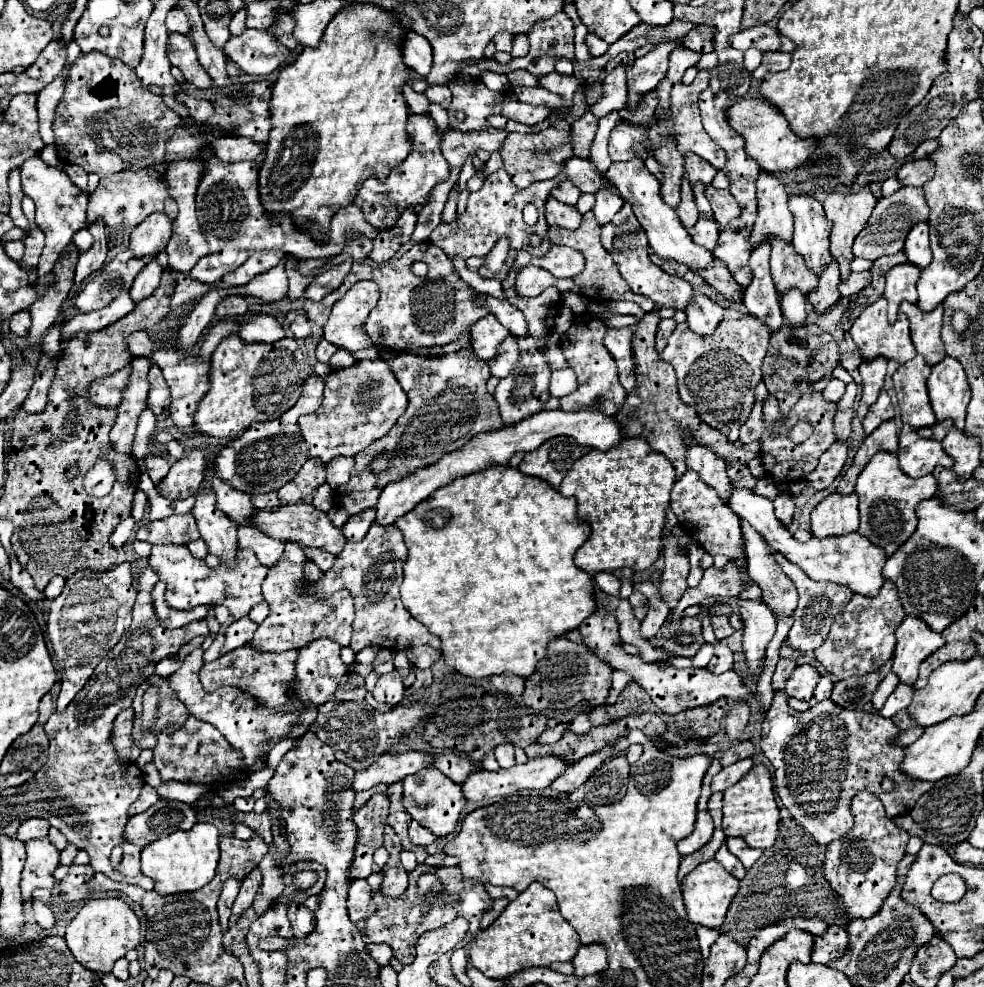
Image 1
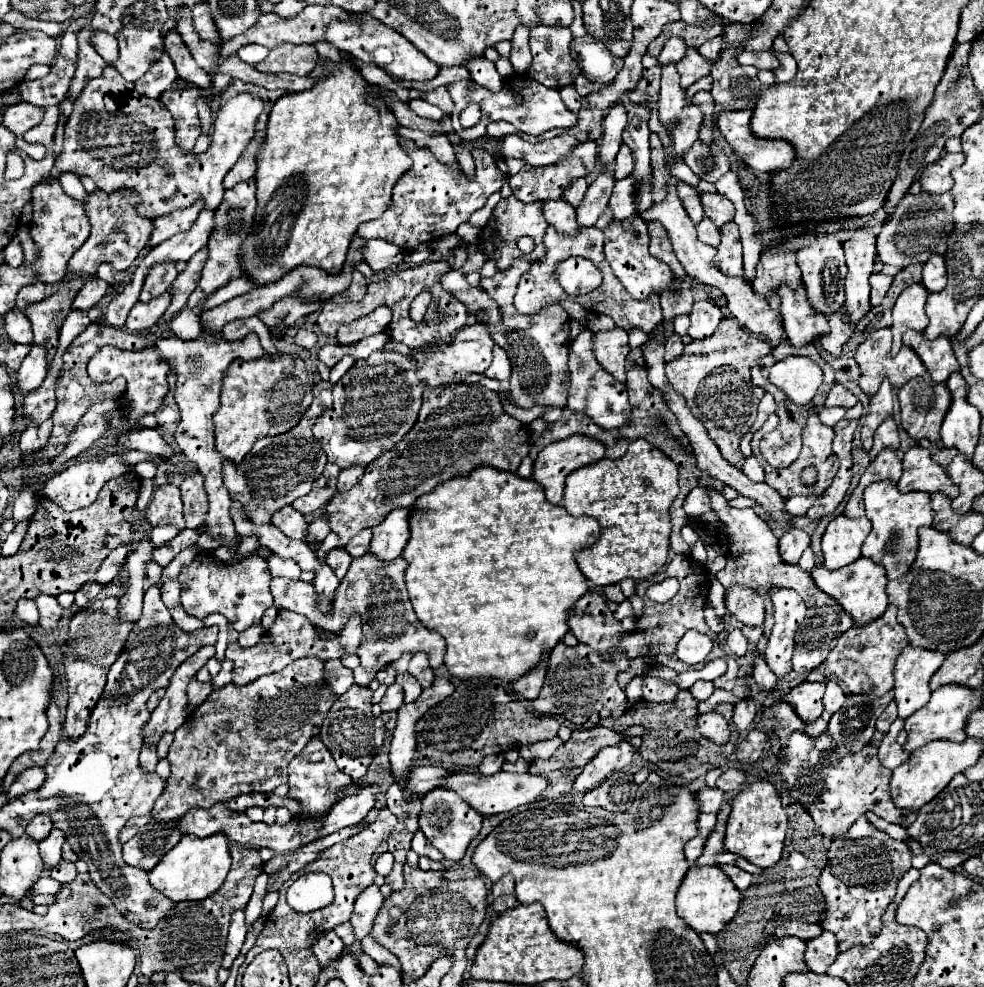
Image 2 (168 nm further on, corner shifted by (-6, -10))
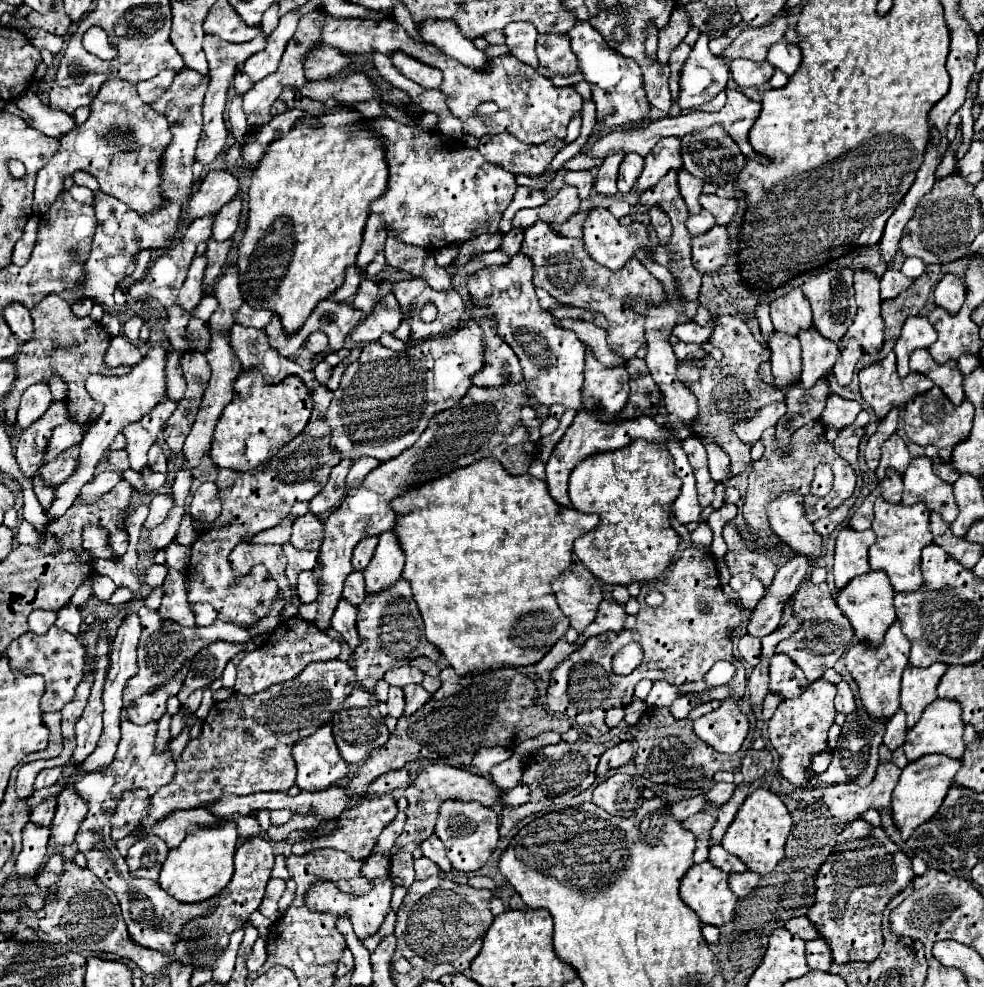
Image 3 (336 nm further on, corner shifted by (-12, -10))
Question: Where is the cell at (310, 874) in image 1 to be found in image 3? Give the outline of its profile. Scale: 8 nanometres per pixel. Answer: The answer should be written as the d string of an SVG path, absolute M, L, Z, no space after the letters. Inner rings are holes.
M388 876L386 878L376 878L376 880L372 880L372 884L374 884L374 888L368 894L364 894L364 896L346 896L344 892L340 892L336 886L332 886L328 882L326 884L318 884L318 886L312 888L310 898L306 900L306 904L312 910L316 910L316 904L328 904L328 912L330 914L334 914L334 916L348 916L352 920L354 932L356 932L358 938L368 938L368 936L374 936L378 932L380 924L388 916L392 888L394 888L394 884L392 884L392 880Z

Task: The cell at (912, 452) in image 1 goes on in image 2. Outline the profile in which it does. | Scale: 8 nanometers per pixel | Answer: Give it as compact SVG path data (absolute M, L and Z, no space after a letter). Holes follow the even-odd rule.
M912 446L902 458L902 478L898 480L898 488L902 492L946 492L950 498L958 496L958 486L950 480L948 472L932 460L930 452L922 446Z

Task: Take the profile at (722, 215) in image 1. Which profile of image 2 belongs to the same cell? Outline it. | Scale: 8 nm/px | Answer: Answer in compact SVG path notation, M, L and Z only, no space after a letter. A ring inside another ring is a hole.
M702 194L702 206L706 216L718 226L722 228L726 222L734 220L734 204L722 196L722 194Z

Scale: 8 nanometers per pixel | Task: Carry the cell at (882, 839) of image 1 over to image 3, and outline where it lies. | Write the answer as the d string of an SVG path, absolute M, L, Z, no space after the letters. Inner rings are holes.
M854 820L850 822L836 840L836 846L832 854L824 860L818 874L814 876L814 906L808 910L808 920L816 926L820 938L824 938L832 950L832 962L834 964L848 964L848 962L872 962L878 958L882 950L882 912L886 904L896 896L900 890L912 884L914 872L910 858L888 838L888 834L868 824L866 820Z

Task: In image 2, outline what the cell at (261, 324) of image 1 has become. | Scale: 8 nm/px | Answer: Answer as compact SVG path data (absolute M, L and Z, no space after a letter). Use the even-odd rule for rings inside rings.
M200 336L196 340L180 340L180 338L164 338L156 342L156 350L162 360L168 362L170 370L176 372L176 402L180 406L180 422L176 428L176 444L182 448L186 458L198 466L198 472L204 474L204 490L208 494L208 512L206 512L206 534L214 536L214 540L222 540L222 546L234 550L234 540L238 534L234 532L234 524L230 520L230 504L232 498L228 490L222 486L222 462L224 456L214 446L214 424L212 416L220 406L220 390L222 378L228 364L234 358L256 360L262 358L262 346L258 344L258 336L246 336L246 340L212 340L208 336Z

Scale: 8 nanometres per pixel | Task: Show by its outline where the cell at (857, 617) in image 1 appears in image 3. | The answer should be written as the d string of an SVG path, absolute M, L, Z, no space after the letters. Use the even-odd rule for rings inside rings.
M894 622L886 636L884 642L880 646L868 646L862 642L856 642L844 656L846 660L846 668L852 674L854 682L858 684L860 690L860 700L864 710L870 716L878 716L878 720L888 722L892 718L892 714L896 714L900 710L900 680L902 680L902 672L908 664L908 638L902 634L900 624Z

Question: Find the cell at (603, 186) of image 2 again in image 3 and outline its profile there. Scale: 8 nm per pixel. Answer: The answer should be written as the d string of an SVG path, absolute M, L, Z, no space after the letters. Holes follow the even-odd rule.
M578 212L574 214L570 220L566 220L564 224L552 224L550 228L554 232L560 232L560 236L568 236L568 238L582 238L582 224L584 218L588 216L588 212Z

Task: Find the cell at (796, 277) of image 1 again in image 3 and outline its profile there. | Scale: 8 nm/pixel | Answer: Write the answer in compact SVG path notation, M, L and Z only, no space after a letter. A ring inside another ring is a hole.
M816 328L802 330L798 336L802 344L802 386L804 390L810 390L818 380L826 380L826 376L832 372L836 360L840 358L840 350L830 340L824 340Z

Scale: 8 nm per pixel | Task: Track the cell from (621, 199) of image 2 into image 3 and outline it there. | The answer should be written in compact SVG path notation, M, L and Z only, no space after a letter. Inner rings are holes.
M662 138L652 148L652 152L644 160L642 176L638 178L636 192L642 194L644 190L652 188L662 176L666 176L670 170L680 170L680 140L678 138Z

